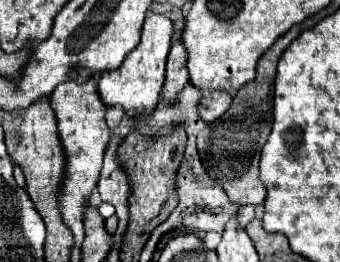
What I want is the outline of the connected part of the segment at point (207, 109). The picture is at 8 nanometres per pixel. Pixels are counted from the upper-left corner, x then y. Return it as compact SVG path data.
M204 93L204 97L198 103L198 113L206 123L212 123L214 119L228 111L230 103L232 103L230 93Z

